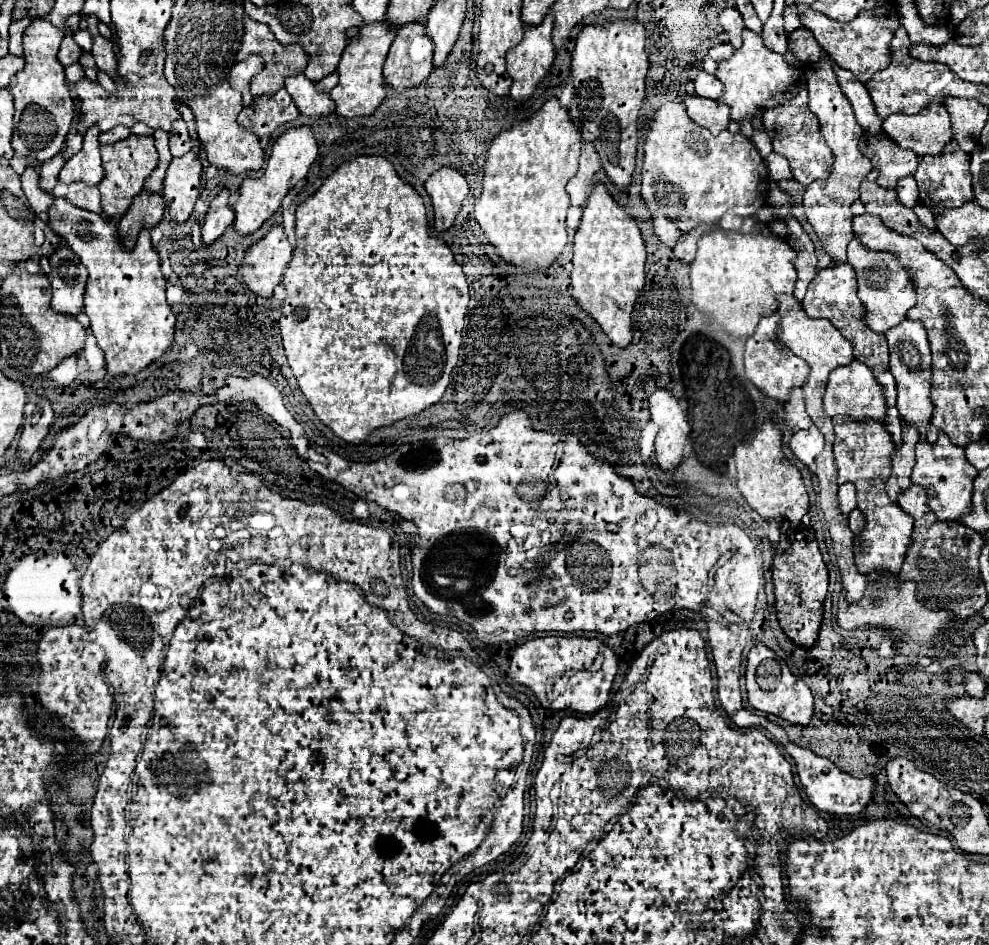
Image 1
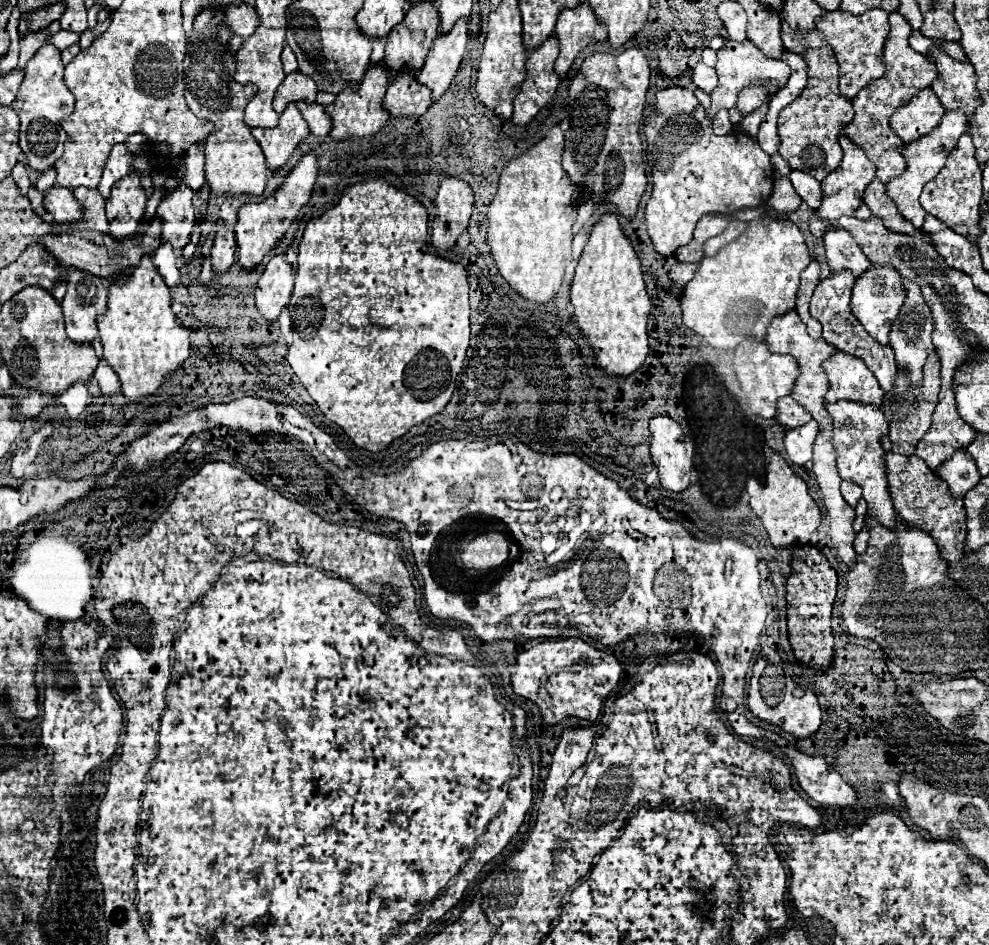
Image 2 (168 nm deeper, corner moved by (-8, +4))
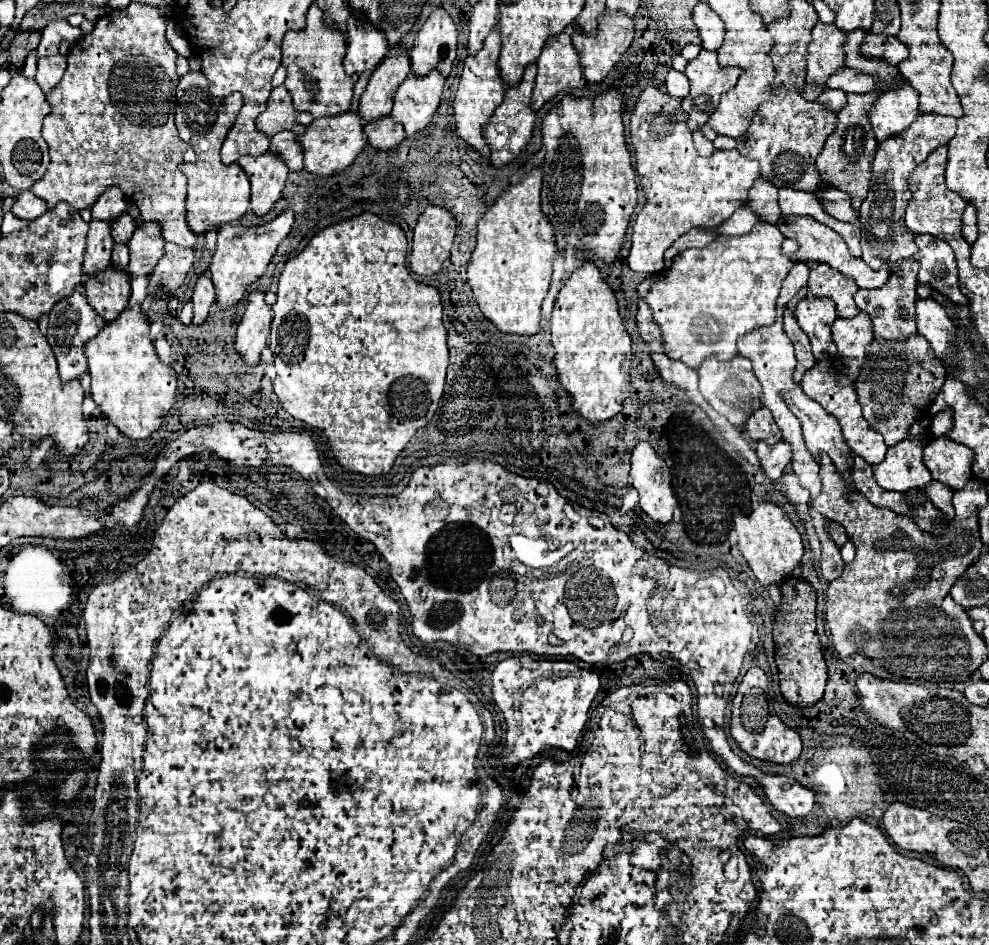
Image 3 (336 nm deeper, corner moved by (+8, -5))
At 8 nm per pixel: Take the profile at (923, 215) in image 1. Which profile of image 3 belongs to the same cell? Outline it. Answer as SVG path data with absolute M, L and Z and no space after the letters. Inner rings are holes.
M930 234L914 236L914 240L920 248L918 282L932 286L936 292L940 292L954 304L968 304L968 298L960 292L958 286L958 268L952 248L944 240L938 240Z

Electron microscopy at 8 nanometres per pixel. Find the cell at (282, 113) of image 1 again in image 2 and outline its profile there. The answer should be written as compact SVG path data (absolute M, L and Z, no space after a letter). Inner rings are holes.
M288 105L278 119L278 125L272 129L252 129L254 139L260 143L266 163L272 171L282 167L296 145L306 139L308 123L296 105Z

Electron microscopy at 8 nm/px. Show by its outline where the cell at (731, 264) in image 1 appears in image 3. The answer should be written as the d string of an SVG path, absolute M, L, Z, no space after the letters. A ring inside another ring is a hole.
M758 222L744 236L716 236L704 248L690 248L676 254L672 258L672 266L664 272L664 278L654 282L650 292L646 294L646 302L652 310L652 320L658 324L662 334L664 354L690 368L698 368L708 356L730 360L738 354L738 336L748 334L754 328L770 326L774 322L782 280L792 268L792 260L780 254L782 240L784 236L774 224Z

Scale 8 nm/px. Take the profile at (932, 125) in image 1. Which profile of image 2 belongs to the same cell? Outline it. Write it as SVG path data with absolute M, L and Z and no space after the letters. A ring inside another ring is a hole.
M924 89L916 99L894 113L894 117L890 119L890 127L904 143L912 143L916 141L916 137L932 133L932 129L940 125L944 113L946 109L936 93L932 93L932 89Z

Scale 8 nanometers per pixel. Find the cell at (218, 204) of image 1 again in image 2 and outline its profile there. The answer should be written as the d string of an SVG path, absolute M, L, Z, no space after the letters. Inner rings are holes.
M222 223L216 237L214 237L214 245L212 245L212 267L214 267L214 271L226 271L234 263L234 257L236 257L234 231L230 231L226 223Z

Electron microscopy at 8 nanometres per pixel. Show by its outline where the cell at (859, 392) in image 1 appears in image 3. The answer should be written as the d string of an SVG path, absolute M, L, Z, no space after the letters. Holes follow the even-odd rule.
M818 362L812 370L808 370L804 374L800 386L814 402L824 406L824 410L828 414L832 414L840 422L844 440L846 440L846 444L850 446L850 450L854 454L858 454L872 466L884 460L888 446L886 446L883 436L871 428L868 422L864 420L862 408L858 404L858 396L856 396L856 390L854 390L854 384L848 382L848 378L840 376L830 362Z

